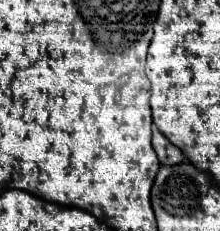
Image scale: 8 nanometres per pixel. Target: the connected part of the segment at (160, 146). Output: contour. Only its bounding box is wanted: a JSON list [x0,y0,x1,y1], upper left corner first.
[152,129,184,165]

